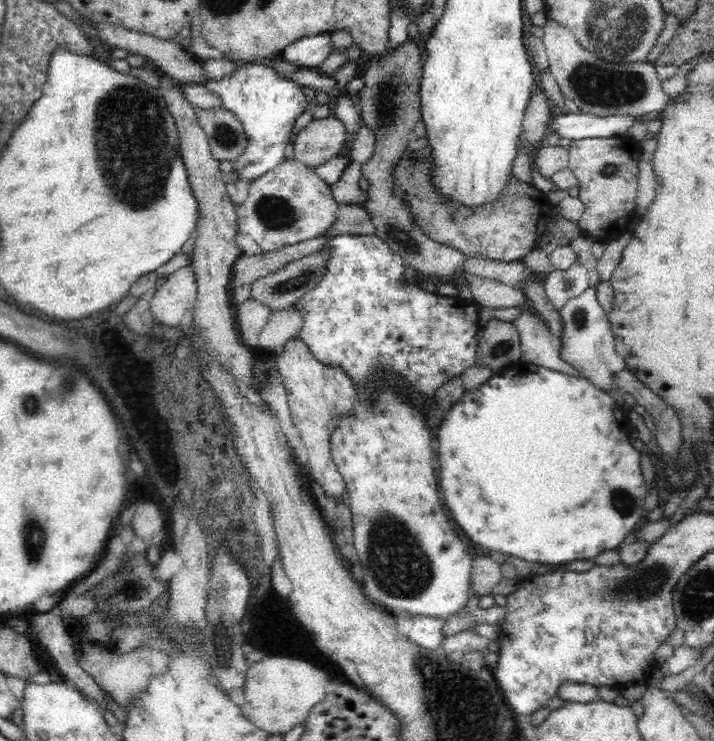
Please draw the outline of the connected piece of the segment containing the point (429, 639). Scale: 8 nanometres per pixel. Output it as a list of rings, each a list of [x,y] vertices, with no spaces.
[[[414,615],[413,627],[410,629],[407,638],[424,648],[436,650],[442,646],[442,642],[447,637],[444,633],[446,617],[427,617],[424,615]]]

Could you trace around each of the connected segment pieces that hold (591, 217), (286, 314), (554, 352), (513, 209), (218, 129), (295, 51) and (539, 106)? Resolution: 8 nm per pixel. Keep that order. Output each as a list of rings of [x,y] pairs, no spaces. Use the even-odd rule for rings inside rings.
[[[627,137],[584,138],[571,144],[569,155],[569,169],[578,182],[579,199],[584,205],[579,228],[598,242],[613,241],[629,231],[639,181],[637,143]]]
[[[300,307],[274,310],[260,332],[259,347],[271,351],[275,346],[284,346],[287,340],[299,334],[304,326],[304,311]]]
[[[525,313],[512,322],[520,331],[521,361],[542,366],[548,370],[555,370],[570,375],[571,377],[582,378],[582,373],[572,367],[570,363],[562,359],[562,342],[550,331],[545,322],[536,315]]]
[[[405,155],[396,166],[394,182],[406,191],[404,200],[422,230],[431,239],[454,248],[467,257],[521,261],[521,258],[538,244],[552,219],[553,205],[547,200],[546,195],[534,186],[522,185],[522,182],[518,182],[513,176],[504,196],[500,196],[498,202],[482,208],[455,206],[434,193],[429,182],[429,159],[410,165]]]
[[[194,108],[216,159],[236,160],[248,146],[248,133],[234,112],[224,108]]]
[[[320,33],[301,38],[282,54],[283,59],[304,67],[320,67],[333,52],[331,33]]]
[[[533,86],[523,114],[523,138],[530,143],[544,139],[548,134],[553,115],[550,113],[550,104],[544,90]]]

